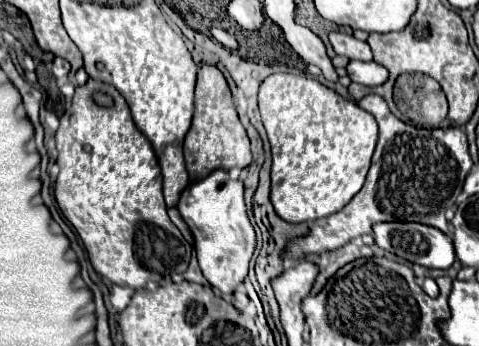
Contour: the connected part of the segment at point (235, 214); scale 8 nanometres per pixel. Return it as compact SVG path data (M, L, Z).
M213 170L209 176L183 190L177 208L193 232L203 276L213 288L223 294L233 294L233 290L247 278L249 262L255 252L255 230L243 202L243 182L231 180L225 170Z

